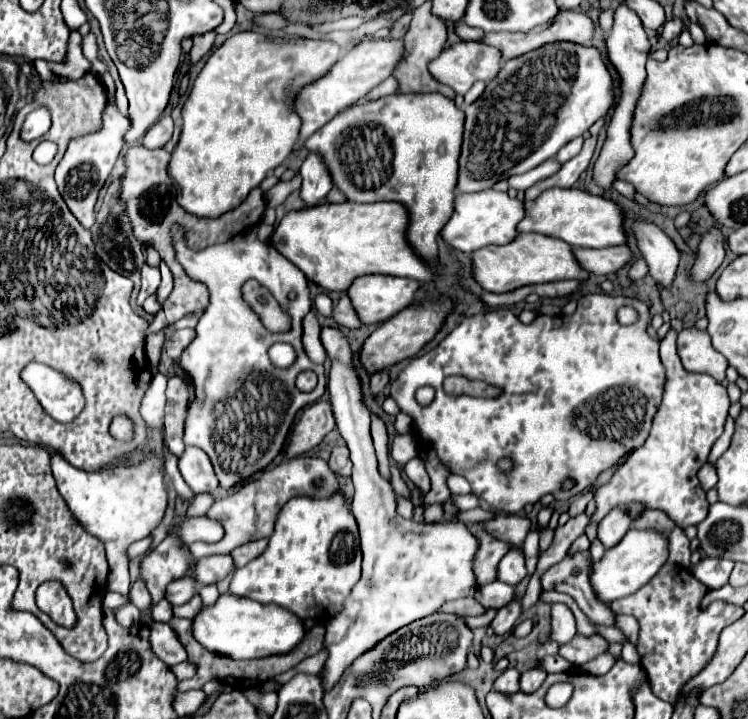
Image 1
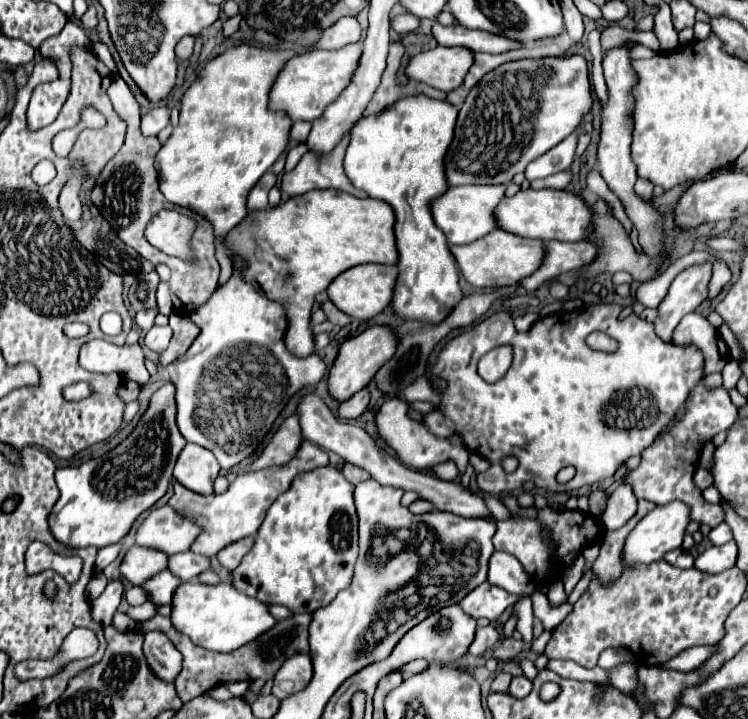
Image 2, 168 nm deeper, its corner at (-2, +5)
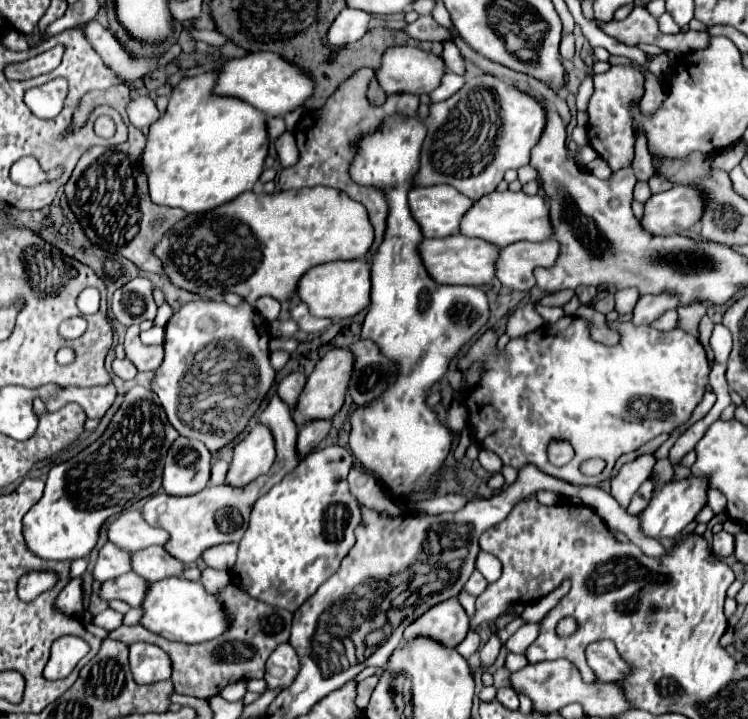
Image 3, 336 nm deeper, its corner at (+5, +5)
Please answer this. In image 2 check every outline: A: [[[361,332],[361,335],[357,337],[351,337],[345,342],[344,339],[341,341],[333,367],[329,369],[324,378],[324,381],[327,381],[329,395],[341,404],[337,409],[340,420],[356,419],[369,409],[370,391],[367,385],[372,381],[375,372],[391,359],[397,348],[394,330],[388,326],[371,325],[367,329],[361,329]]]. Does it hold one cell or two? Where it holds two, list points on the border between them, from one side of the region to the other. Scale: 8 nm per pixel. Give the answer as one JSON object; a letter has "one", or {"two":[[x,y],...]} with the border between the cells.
{"A":{"two":[[366,388],[361,388],[340,403]]}}

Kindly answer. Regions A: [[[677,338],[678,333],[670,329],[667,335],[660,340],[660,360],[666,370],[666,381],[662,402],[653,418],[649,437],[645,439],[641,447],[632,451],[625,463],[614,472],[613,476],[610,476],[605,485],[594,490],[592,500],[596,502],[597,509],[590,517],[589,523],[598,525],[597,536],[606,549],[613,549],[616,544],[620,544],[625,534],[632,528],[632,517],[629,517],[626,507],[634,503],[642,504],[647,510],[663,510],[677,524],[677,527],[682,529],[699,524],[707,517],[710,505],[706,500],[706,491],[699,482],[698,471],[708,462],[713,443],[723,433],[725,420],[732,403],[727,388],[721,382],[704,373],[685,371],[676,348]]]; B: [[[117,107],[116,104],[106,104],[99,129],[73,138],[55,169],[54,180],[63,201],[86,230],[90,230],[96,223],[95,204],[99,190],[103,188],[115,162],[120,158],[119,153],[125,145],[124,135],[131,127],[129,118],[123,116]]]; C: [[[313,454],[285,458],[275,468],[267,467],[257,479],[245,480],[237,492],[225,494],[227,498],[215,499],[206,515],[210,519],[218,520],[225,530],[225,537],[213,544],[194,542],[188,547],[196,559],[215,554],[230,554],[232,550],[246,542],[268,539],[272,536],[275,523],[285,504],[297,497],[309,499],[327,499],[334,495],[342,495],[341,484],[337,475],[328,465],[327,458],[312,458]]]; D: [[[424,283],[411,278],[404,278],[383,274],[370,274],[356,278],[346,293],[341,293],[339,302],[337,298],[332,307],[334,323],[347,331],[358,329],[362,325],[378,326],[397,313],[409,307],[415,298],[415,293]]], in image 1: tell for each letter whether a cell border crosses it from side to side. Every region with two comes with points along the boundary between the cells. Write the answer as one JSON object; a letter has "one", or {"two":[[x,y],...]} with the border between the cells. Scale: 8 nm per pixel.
{"A":{"two":[[625,507],[616,506],[598,525]]},"B":"one","C":"one","D":{"two":[[346,293],[353,310],[362,324]]}}

